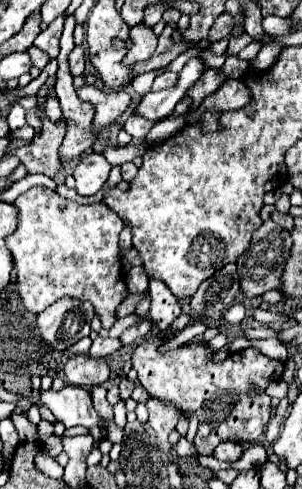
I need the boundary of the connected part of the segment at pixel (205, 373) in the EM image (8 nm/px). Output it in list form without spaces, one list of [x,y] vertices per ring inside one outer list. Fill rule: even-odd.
[[[145,340],[133,352],[133,368],[139,374],[141,386],[149,396],[161,400],[163,404],[175,408],[183,416],[197,416],[199,428],[195,444],[201,456],[211,456],[221,442],[237,441],[254,444],[265,432],[265,426],[271,418],[271,396],[261,392],[257,398],[247,398],[247,388],[251,384],[265,390],[271,382],[279,380],[285,370],[285,364],[261,354],[255,348],[247,348],[235,354],[229,354],[225,362],[209,362],[209,348],[205,344],[189,342],[181,348],[175,348],[167,354],[159,354],[157,346],[161,340]]]

